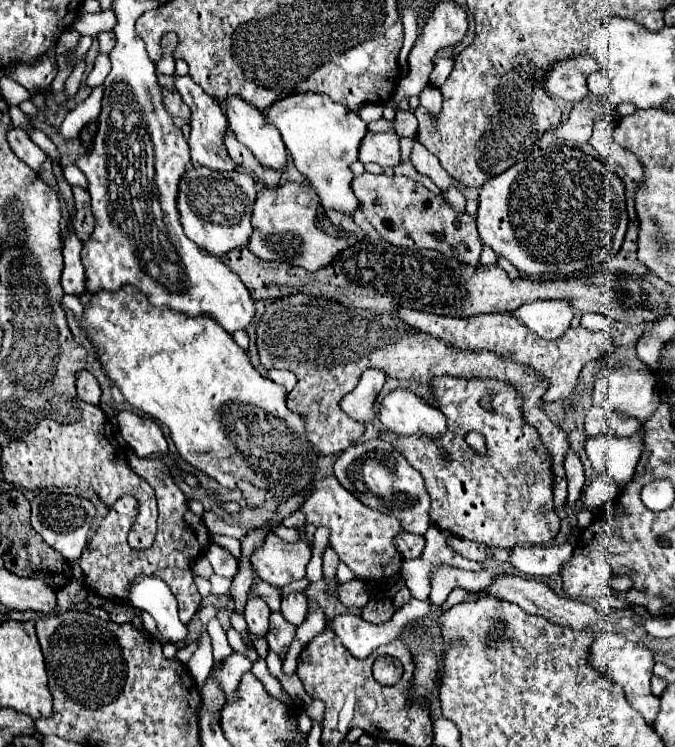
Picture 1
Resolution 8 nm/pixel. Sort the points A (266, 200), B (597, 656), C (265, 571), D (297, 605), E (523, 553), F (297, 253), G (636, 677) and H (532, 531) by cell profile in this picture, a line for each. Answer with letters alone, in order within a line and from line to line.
A F
B G
C
D
E
H

